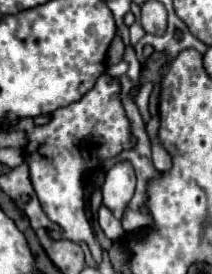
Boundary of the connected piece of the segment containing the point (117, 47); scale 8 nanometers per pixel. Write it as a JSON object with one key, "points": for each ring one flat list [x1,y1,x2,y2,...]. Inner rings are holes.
{"points":[[116,34,116,38,112,40,112,44,108,48,108,64,118,64,122,60,122,52,124,52,124,44,122,44,120,36]]}

